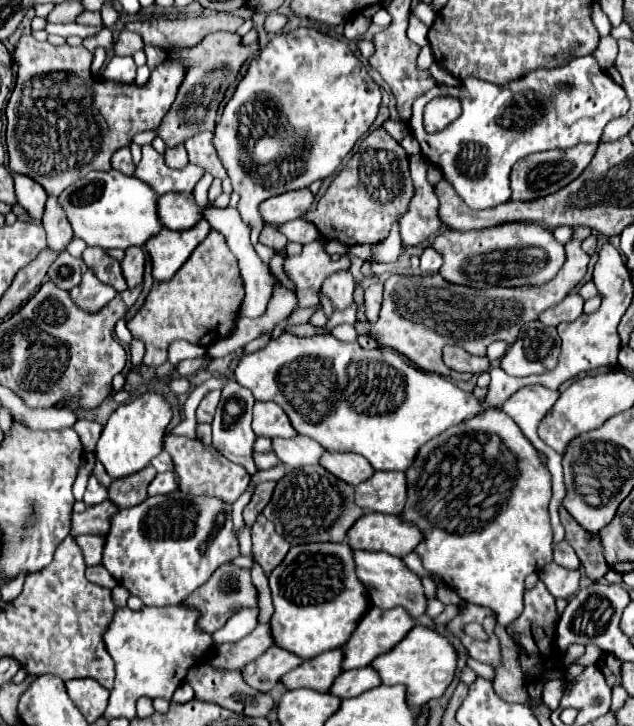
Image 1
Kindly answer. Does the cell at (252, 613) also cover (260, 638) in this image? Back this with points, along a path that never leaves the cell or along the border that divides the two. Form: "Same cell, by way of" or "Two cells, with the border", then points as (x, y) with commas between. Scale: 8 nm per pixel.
Two cells, with the border (214, 648), (221, 646), (225, 643), (239, 642), (240, 640), (242, 640), (242, 638), (248, 636), (250, 632), (253, 632), (259, 623)

